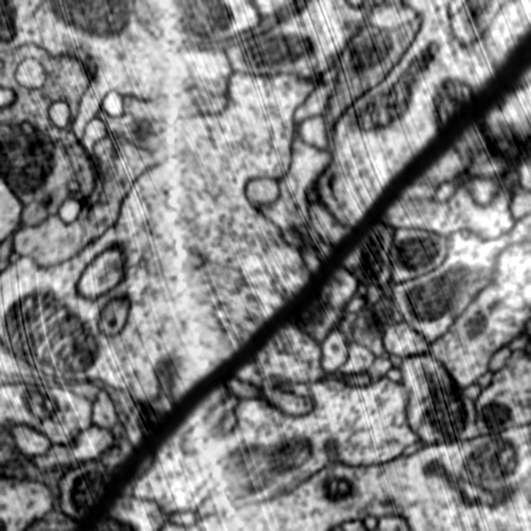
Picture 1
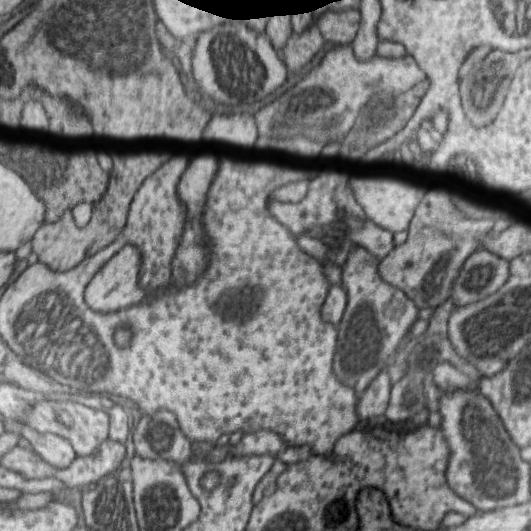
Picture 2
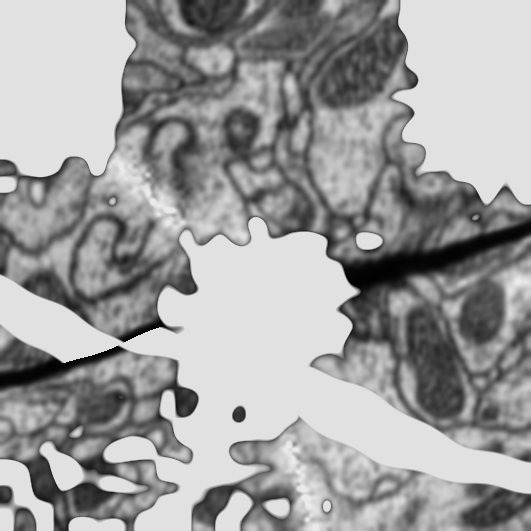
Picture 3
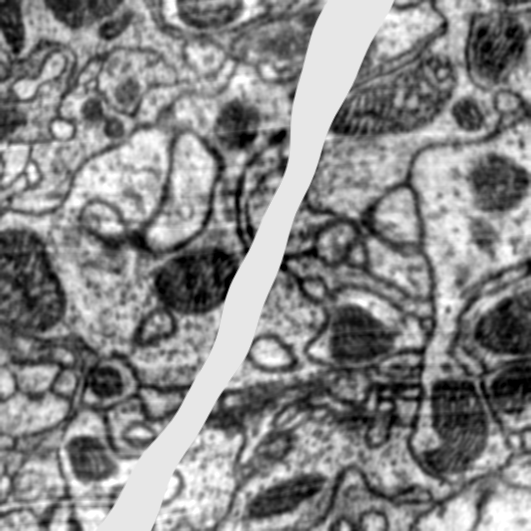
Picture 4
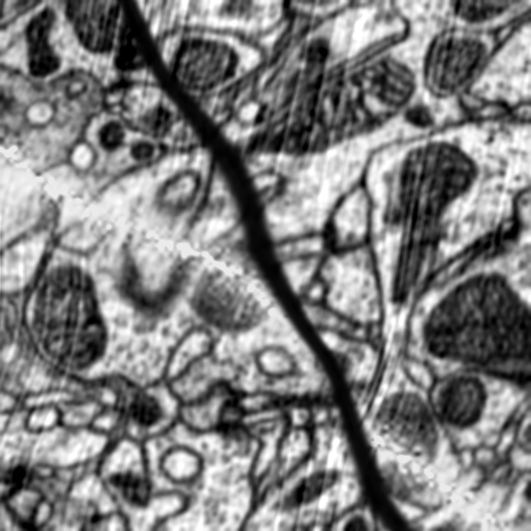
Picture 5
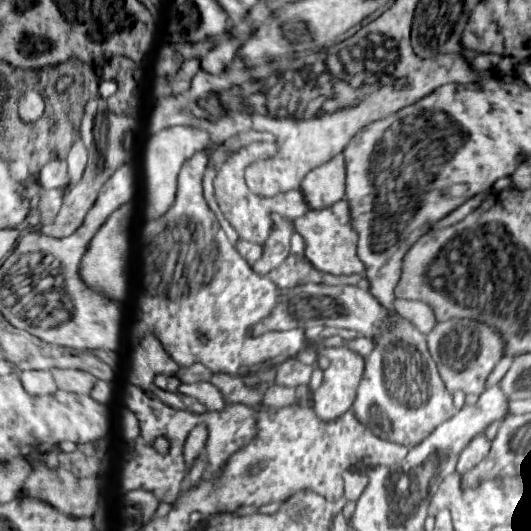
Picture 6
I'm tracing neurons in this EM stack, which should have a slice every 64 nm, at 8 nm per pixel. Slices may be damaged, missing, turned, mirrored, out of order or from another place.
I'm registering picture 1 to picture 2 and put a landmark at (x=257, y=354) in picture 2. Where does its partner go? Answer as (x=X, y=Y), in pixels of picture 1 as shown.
(x=243, y=321)

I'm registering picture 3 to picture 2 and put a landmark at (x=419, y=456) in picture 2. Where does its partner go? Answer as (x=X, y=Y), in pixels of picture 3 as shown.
(x=374, y=362)

